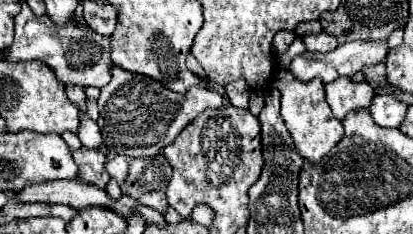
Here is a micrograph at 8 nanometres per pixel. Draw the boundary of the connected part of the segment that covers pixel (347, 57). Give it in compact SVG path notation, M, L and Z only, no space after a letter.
M352 41L338 45L330 53L304 53L298 55L290 73L294 73L300 81L310 81L320 77L324 83L330 83L338 77L352 77L362 71L366 65L376 65L386 59L388 43L386 41Z

